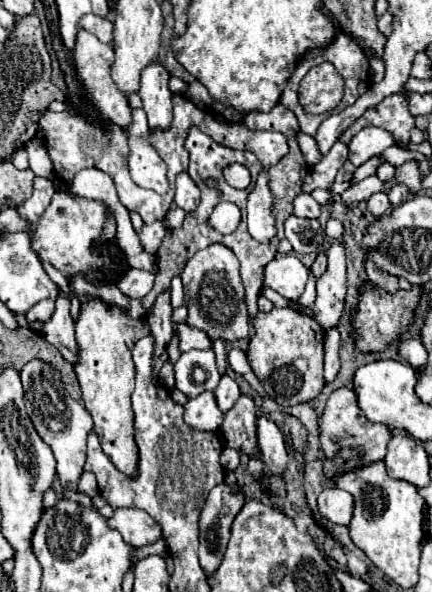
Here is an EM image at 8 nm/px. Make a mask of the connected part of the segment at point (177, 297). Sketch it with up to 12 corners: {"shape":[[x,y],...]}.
{"shape":[[179,277],[171,281],[171,305],[183,305],[183,285]]}

